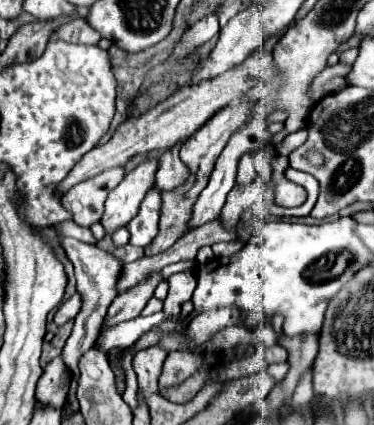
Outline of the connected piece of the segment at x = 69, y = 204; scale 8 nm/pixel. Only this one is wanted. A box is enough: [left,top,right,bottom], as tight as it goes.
[61,168,123,228]

